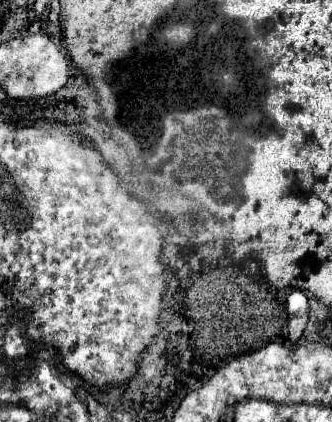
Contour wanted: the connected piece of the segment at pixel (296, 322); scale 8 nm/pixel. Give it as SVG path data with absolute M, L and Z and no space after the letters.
M293 291L287 297L287 315L289 315L289 339L297 341L309 321L309 305L303 291Z

